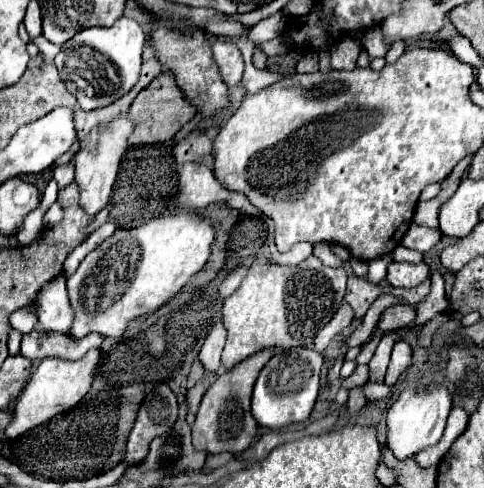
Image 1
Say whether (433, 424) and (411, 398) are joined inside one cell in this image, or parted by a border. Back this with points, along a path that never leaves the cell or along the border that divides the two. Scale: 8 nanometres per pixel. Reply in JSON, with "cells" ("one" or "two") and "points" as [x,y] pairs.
{"cells":"one","points":[[417,418]]}

